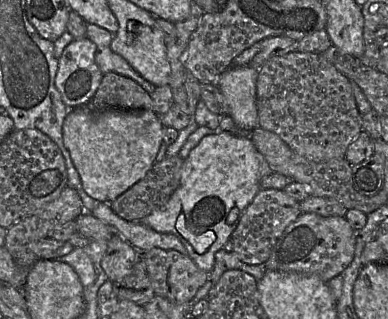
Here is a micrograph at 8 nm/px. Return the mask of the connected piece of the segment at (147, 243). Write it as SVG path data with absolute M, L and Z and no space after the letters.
M100 202L91 211L91 214L111 226L140 252L148 251L152 248L161 248L187 254L187 249L175 235L157 232L139 221L127 221L112 211L108 203Z

